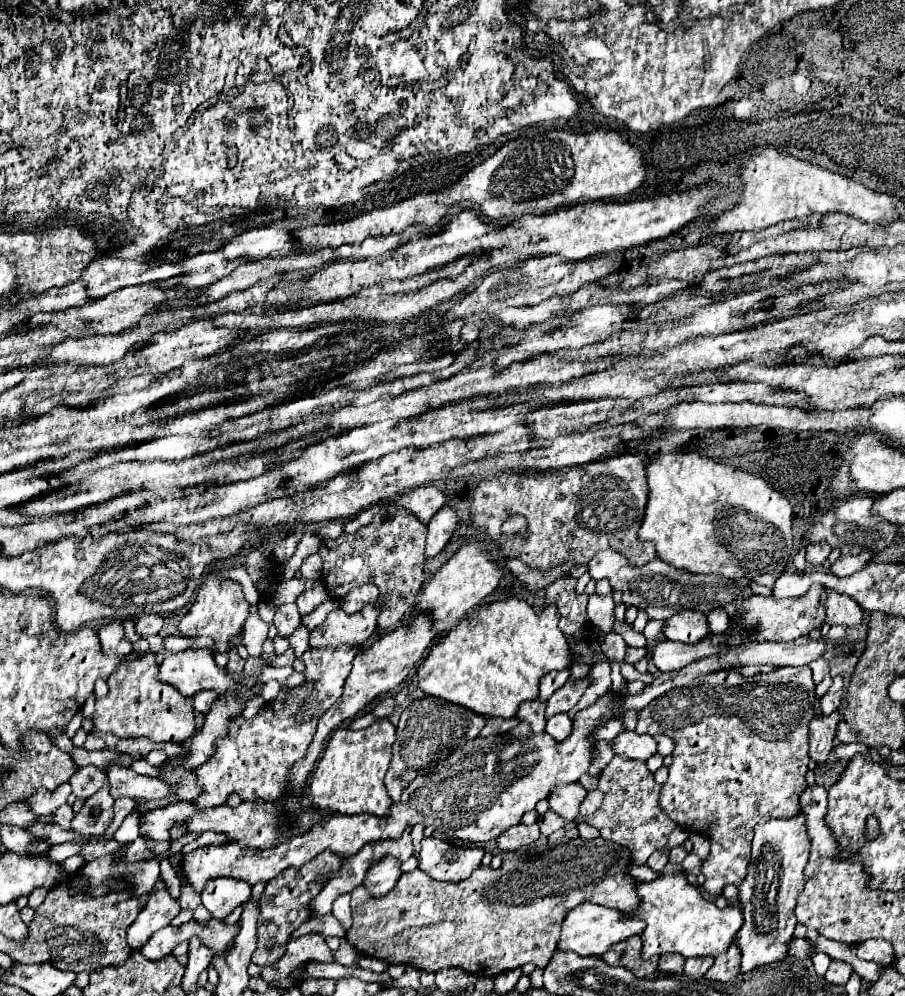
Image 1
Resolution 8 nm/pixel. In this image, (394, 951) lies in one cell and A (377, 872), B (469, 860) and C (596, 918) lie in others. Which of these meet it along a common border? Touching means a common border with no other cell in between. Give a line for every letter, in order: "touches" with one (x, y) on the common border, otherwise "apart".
A: touches (385, 894)
B: touches (446, 881)
C: touches (564, 919)

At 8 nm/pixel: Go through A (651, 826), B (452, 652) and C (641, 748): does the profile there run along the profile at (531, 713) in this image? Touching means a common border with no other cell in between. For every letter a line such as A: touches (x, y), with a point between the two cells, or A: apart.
A: apart
B: touches (524, 701)
C: apart

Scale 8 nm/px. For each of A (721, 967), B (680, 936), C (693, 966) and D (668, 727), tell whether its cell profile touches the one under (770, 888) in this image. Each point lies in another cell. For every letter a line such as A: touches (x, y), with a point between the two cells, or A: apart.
A: touches (739, 955)
B: touches (742, 923)
C: apart
D: touches (752, 840)

